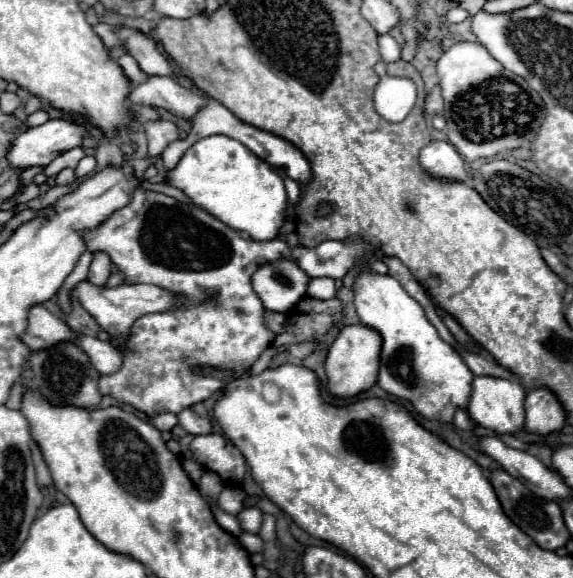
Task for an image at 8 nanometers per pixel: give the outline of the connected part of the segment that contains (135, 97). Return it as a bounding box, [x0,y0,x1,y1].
[129,75,203,119]

